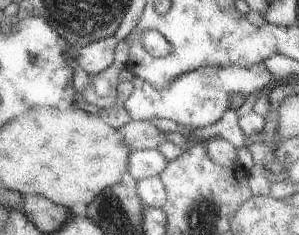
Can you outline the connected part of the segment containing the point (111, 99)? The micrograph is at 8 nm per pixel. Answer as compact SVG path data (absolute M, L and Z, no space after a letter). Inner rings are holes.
M129 40L121 44L121 53L117 55L116 61L103 72L93 75L91 86L83 90L82 96L87 103L97 105L100 109L117 109L120 106L118 99L119 73L126 68L131 52L129 52Z

